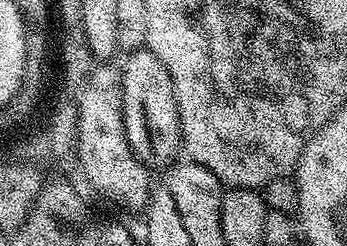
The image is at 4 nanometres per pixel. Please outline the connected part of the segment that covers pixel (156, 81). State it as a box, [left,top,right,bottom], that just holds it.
[119,47,183,167]

